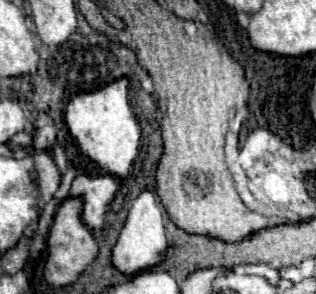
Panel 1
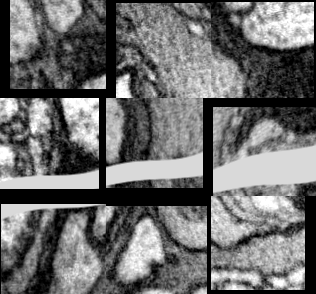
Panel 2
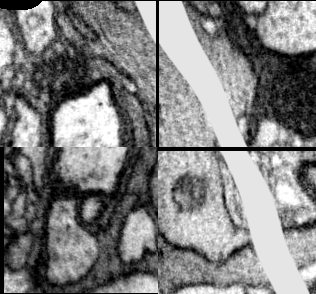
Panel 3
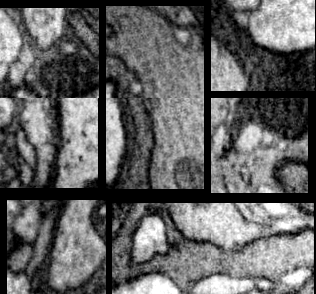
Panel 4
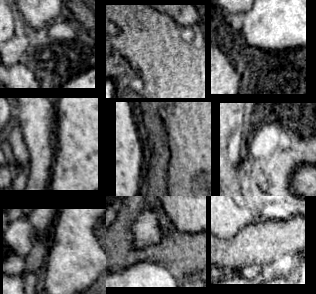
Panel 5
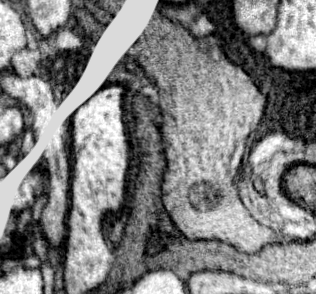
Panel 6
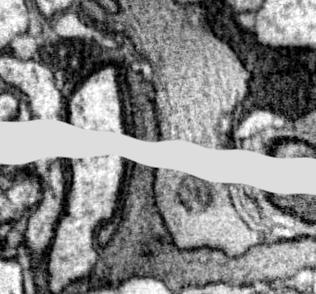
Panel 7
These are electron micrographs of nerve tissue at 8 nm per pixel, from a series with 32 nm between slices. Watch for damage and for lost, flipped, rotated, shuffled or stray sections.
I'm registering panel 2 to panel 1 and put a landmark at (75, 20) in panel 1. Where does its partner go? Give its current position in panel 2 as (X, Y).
(83, 9)

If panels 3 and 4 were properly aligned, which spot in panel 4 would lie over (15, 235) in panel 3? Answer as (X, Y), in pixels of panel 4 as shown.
(21, 240)

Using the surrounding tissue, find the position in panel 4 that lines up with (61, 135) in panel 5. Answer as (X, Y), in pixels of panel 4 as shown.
(63, 133)

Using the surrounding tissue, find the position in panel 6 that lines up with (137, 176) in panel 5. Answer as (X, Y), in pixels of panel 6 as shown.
(126, 174)

